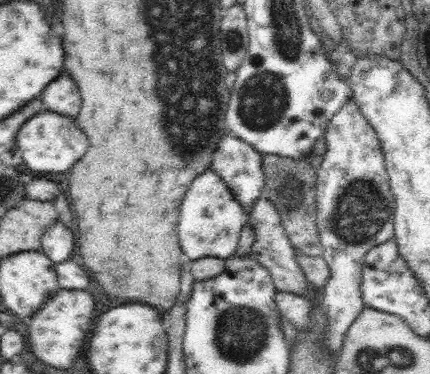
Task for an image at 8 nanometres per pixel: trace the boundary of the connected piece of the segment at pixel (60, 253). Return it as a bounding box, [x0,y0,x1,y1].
[41,220,75,265]

